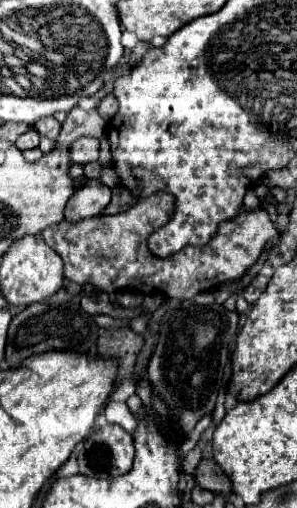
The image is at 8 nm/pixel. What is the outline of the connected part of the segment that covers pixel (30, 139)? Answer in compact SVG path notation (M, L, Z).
M35 131L23 133L23 135L17 139L17 147L21 147L21 149L25 151L25 143L29 143L29 149L37 147L37 145L39 145L39 133L35 133Z

